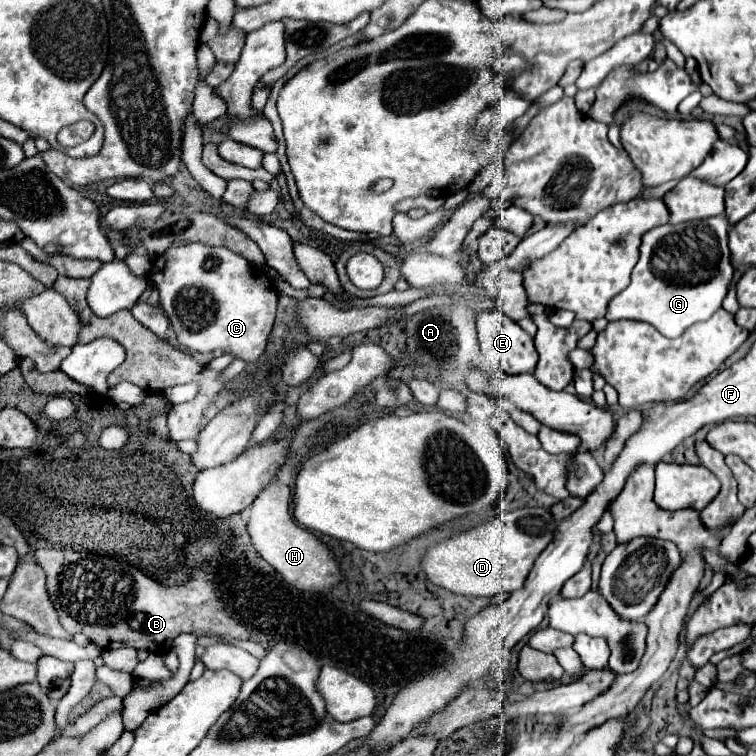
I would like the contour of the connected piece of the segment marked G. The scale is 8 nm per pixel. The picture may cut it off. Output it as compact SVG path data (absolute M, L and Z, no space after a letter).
M725 216L685 224L657 226L643 236L641 258L631 272L631 284L607 306L607 320L647 322L667 338L677 338L695 322L709 320L729 292L735 268L725 248L729 222Z

